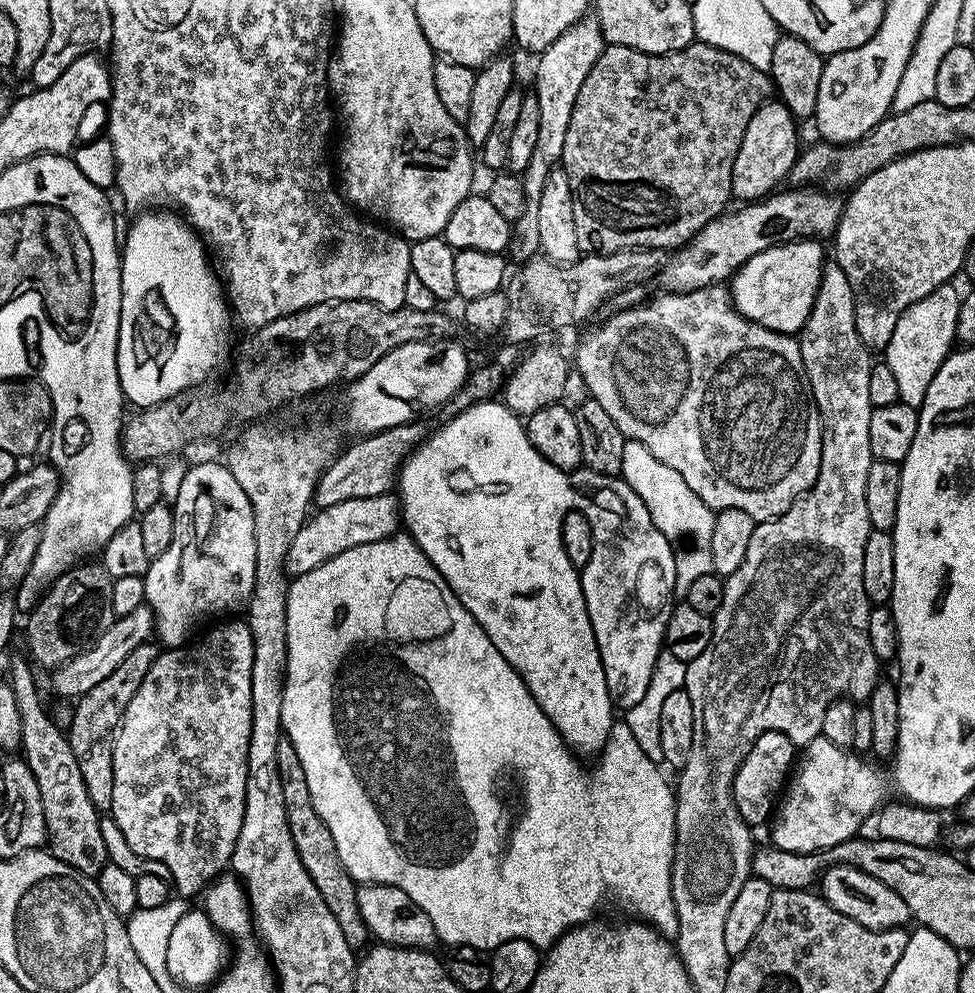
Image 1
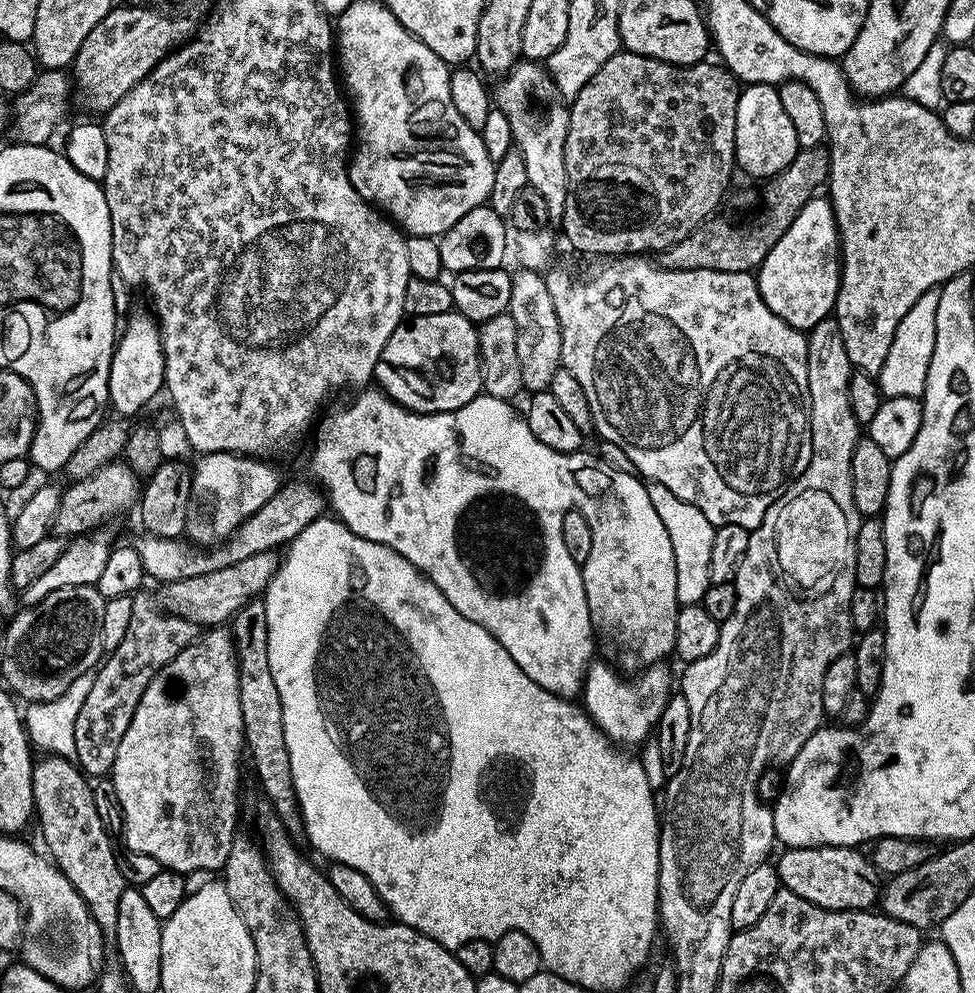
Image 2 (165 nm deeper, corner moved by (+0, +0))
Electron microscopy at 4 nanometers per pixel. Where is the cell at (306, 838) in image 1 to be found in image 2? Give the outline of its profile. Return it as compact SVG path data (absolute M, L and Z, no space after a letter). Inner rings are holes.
M263 599L251 600L242 610L238 610L230 621L232 640L236 643L238 662L240 701L242 702L242 726L247 751L252 751L252 768L260 779L263 799L271 804L282 826L294 838L304 836L304 820L300 816L300 803L294 790L294 780L290 774L290 750L286 750L286 726L282 722L282 697L270 674L270 654L268 653L268 627L266 626L266 606Z

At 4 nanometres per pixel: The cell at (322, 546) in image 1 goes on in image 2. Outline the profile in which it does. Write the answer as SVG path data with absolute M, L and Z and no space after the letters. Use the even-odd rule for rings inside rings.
M276 552L250 554L250 558L234 562L234 566L226 566L222 570L214 570L198 578L169 580L161 587L164 589L158 592L160 606L198 626L227 625L236 612L242 610L242 606L246 606L251 600L263 597L280 566L280 561L281 557Z

